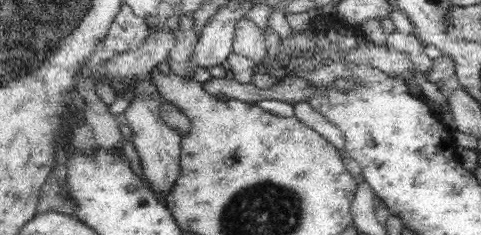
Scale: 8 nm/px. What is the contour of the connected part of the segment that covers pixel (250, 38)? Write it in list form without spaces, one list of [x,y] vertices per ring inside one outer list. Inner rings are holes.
[[[243,18],[235,27],[232,53],[245,56],[261,68],[262,60],[266,56],[264,31],[260,30],[250,19]]]

